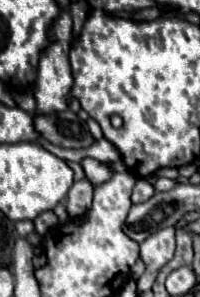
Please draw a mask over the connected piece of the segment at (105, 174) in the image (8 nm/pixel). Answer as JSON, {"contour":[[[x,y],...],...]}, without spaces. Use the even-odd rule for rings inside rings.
{"contour":[[[85,157],[81,161],[81,167],[85,171],[85,179],[89,183],[93,183],[95,187],[103,185],[103,181],[109,181],[113,177],[113,169],[109,165],[105,165],[105,163],[97,161],[97,159],[91,159],[91,157]]]}

